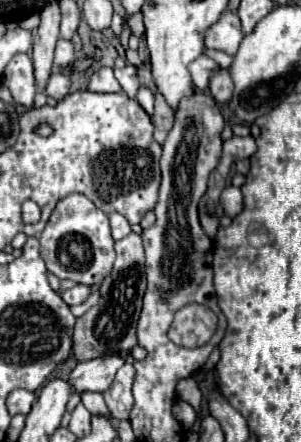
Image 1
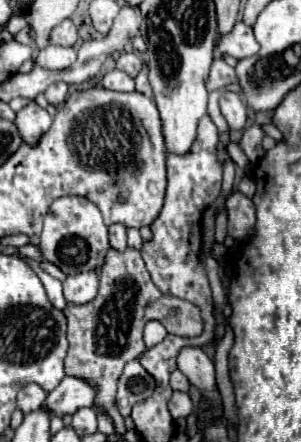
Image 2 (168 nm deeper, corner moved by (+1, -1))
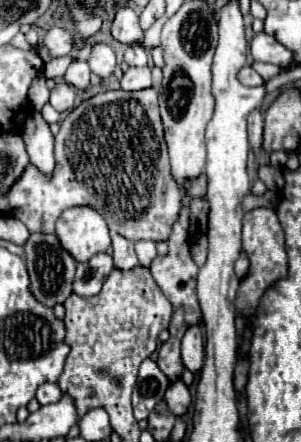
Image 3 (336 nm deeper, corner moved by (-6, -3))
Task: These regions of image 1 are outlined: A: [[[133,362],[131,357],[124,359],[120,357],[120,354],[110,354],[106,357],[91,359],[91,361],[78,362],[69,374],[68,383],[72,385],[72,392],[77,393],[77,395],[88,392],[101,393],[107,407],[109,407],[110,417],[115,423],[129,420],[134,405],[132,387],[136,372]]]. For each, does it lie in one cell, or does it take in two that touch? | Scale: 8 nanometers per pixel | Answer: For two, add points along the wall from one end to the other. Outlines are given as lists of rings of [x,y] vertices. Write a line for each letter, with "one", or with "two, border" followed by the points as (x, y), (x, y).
A: two, border (125, 359), (116, 370), (109, 386), (101, 393)

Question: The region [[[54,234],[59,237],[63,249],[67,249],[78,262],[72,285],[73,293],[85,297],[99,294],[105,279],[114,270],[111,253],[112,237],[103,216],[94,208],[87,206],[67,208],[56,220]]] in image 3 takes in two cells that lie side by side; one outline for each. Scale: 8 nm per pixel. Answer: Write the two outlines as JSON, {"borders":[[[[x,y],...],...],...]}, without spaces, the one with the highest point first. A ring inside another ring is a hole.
{"borders":[[[[67,208],[56,220],[54,234],[77,262],[87,261],[98,252],[111,252],[111,233],[103,216],[94,208]]],[[[98,252],[91,259],[78,262],[72,290],[79,296],[96,296],[114,270],[114,260],[111,252]]]]}

